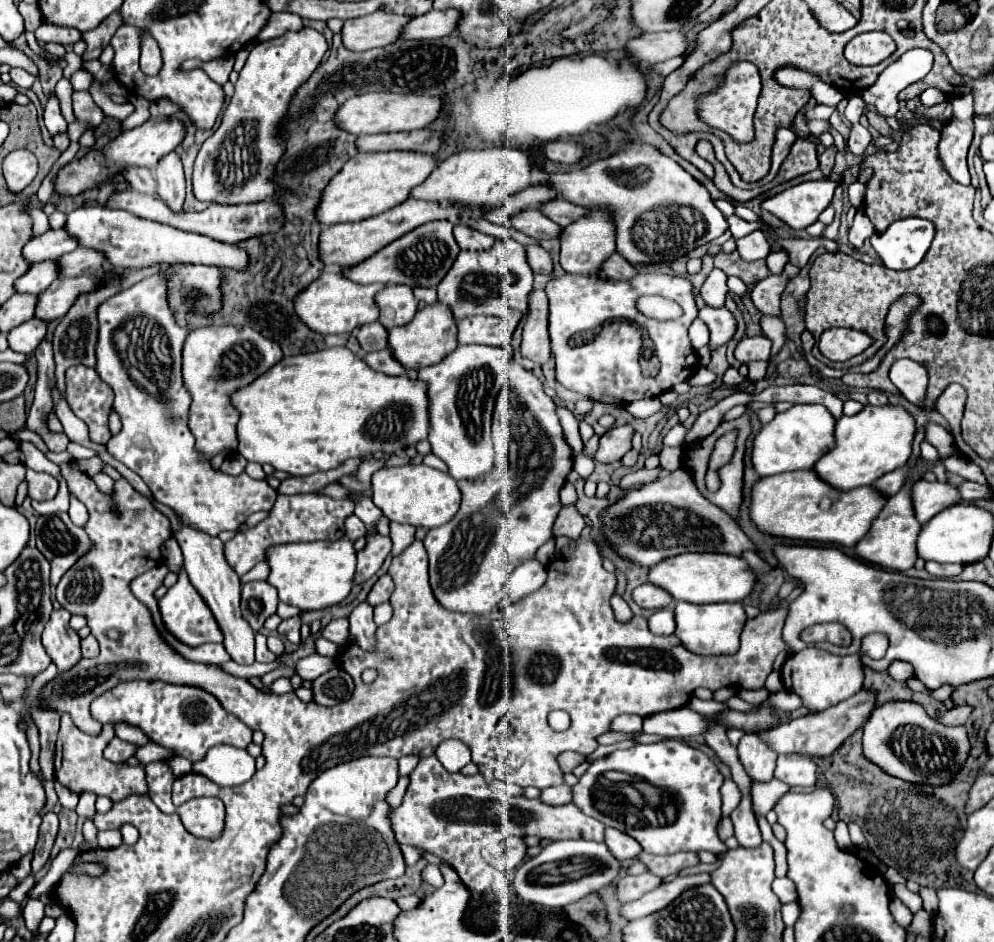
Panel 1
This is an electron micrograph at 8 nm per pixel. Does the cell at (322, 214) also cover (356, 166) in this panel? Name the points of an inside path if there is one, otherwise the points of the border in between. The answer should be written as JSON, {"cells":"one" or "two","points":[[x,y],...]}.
{"cells":"one","points":[[329,198]]}

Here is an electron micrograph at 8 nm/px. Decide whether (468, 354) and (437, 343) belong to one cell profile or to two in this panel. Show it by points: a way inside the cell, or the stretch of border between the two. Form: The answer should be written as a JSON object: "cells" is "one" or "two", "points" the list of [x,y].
{"cells":"two","points":[[419,372],[421,369],[424,369],[425,367],[437,365],[437,363],[440,363],[447,355],[449,355],[449,353],[452,353],[458,346]]}

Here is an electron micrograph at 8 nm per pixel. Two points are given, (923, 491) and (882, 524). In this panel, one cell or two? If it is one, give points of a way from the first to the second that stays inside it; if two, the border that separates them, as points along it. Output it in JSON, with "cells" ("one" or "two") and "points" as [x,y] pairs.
{"cells":"two","points":[[922,478],[918,478],[909,489],[912,499],[912,510],[915,512],[917,521],[922,526]]}

